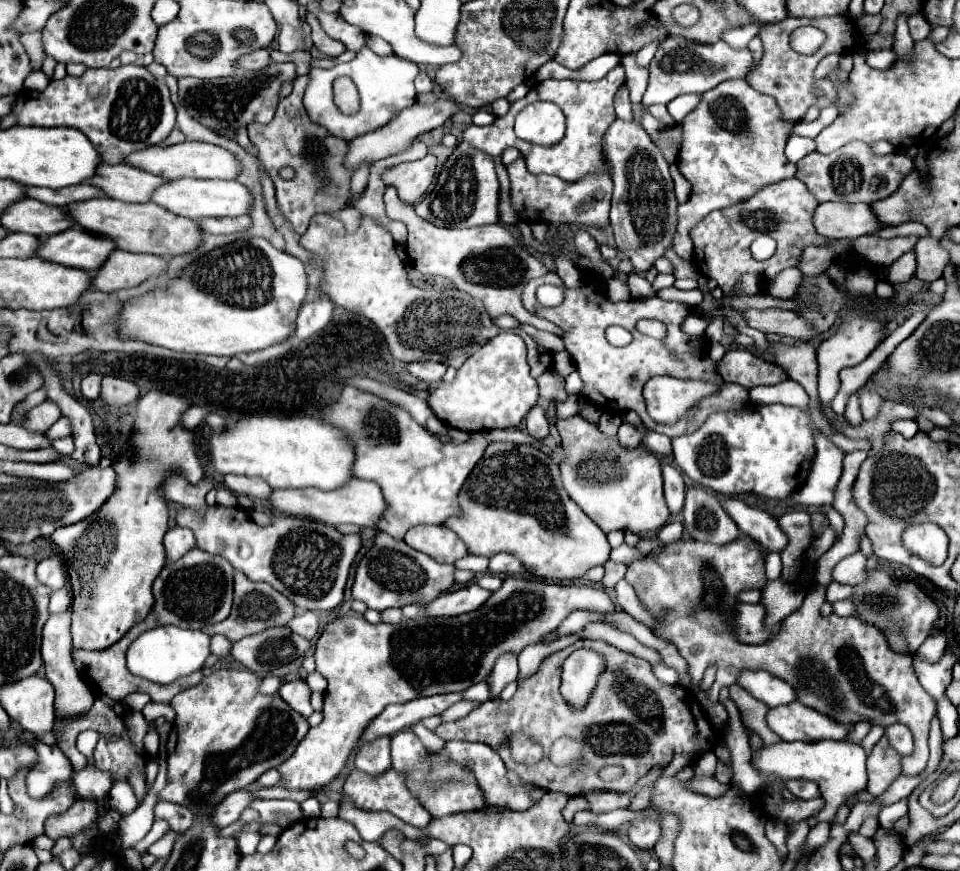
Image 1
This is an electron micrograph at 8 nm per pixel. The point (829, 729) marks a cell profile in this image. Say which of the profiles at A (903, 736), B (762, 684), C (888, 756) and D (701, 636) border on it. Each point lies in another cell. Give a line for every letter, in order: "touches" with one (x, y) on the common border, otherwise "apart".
A: apart
B: touches (782, 704)
C: apart
D: touches (822, 714)

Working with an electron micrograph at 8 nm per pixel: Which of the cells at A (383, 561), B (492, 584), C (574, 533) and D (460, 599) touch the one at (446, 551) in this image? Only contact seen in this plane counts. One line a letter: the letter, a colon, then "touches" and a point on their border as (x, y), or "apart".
A: touches (426, 554)
B: apart
C: touches (459, 537)
D: apart

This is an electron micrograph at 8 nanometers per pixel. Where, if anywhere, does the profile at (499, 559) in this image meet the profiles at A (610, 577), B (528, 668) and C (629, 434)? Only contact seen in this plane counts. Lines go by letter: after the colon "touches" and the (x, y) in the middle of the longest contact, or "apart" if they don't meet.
A: apart
B: apart
C: apart

